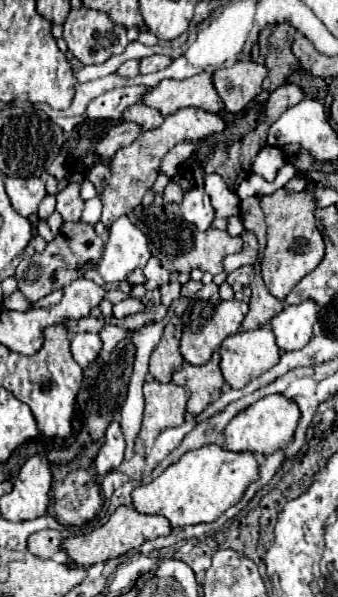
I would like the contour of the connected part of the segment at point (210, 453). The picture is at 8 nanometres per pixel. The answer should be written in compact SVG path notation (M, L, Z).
M218 444L186 452L176 464L168 466L154 482L132 492L134 508L140 514L166 516L176 526L214 522L228 508L236 506L246 488L258 480L258 460L252 452L232 452Z

